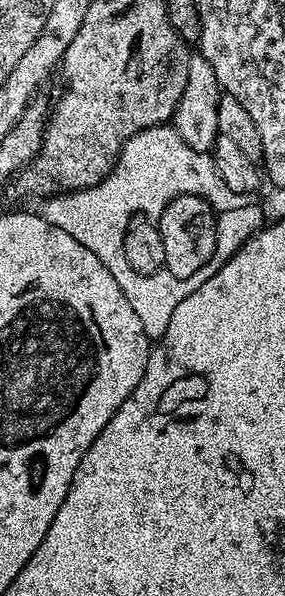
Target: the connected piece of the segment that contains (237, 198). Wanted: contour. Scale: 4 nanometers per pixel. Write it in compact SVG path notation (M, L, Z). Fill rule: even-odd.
M168 123L149 127L130 137L123 144L111 174L104 181L87 189L63 191L46 198L42 202L41 216L53 223L53 227L61 227L61 231L73 235L81 247L89 247L89 251L93 251L93 255L97 255L97 259L109 267L113 279L117 279L117 287L121 287L125 299L129 299L133 311L137 311L137 319L141 319L141 327L145 327L147 338L158 339L165 335L174 309L189 295L193 295L201 283L217 275L224 263L264 226L262 206L249 204L251 200L252 194L238 193L226 186L210 152L202 153L189 147L189 143L181 139L174 124ZM185 195L204 197L212 209L221 211L216 216L217 243L210 261L188 277L173 275L165 267L153 275L137 275L137 271L133 271L125 259L123 246L131 218L146 215L158 219L173 199Z

